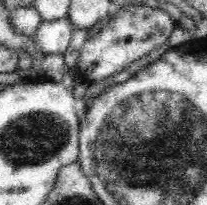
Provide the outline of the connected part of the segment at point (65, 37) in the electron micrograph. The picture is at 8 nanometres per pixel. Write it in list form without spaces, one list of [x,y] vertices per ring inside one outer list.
[[[69,17],[54,21],[43,21],[35,32],[35,46],[47,56],[48,54],[65,54],[71,40],[73,26]]]

